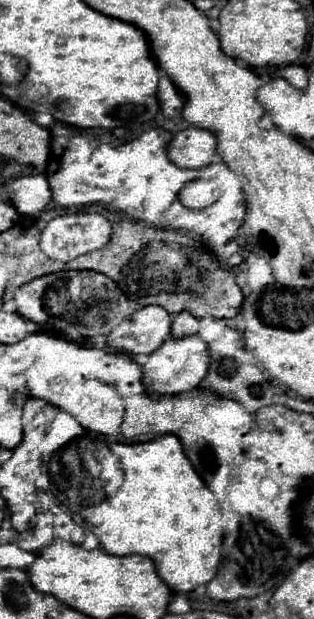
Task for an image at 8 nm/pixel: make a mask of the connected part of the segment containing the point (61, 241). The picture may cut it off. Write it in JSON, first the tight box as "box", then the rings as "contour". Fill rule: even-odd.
{"box":[39,214,113,262],"contour":[[[61,214],[49,220],[47,226],[43,228],[39,248],[47,258],[55,262],[71,262],[81,254],[103,248],[111,236],[111,230],[113,224],[101,214]]]}

